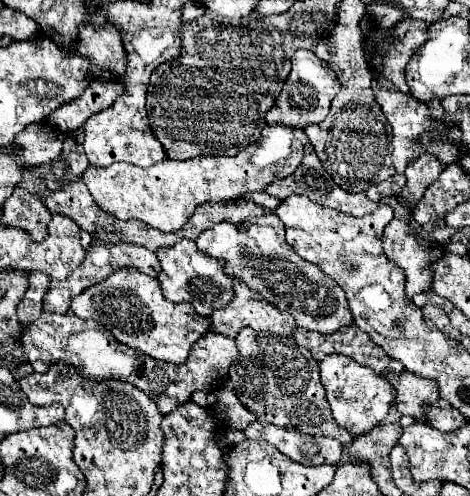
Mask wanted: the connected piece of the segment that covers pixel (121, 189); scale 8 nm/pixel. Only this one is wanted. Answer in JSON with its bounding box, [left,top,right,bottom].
[83,125,307,231]

